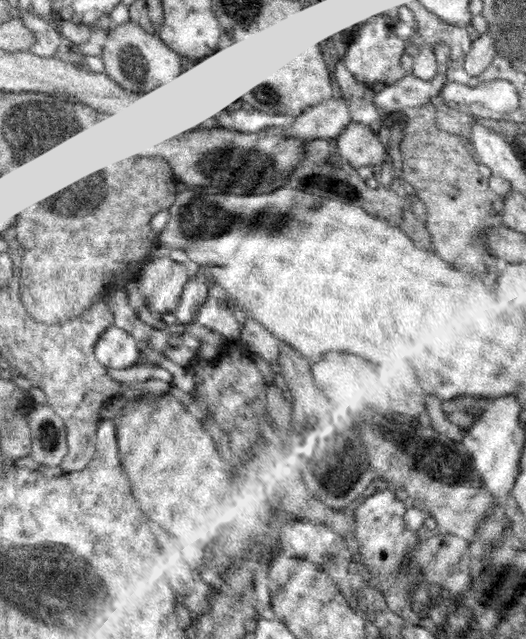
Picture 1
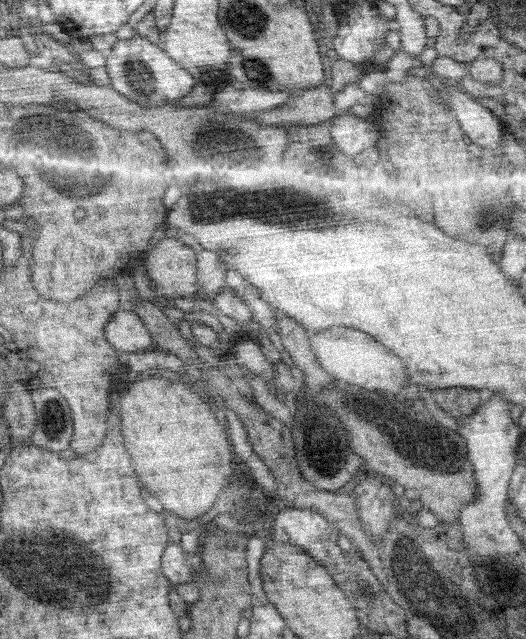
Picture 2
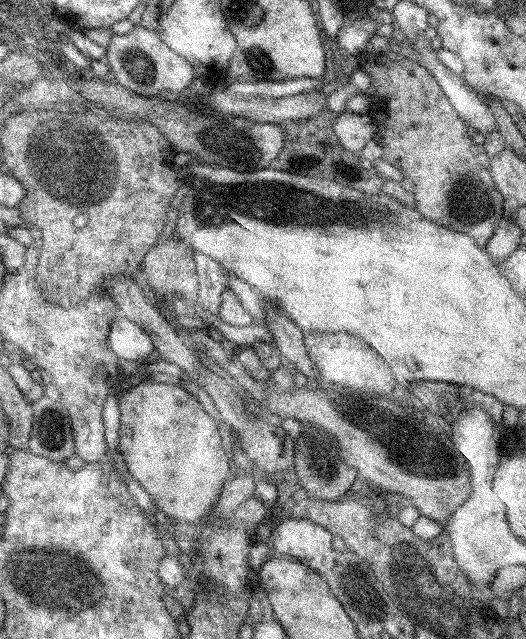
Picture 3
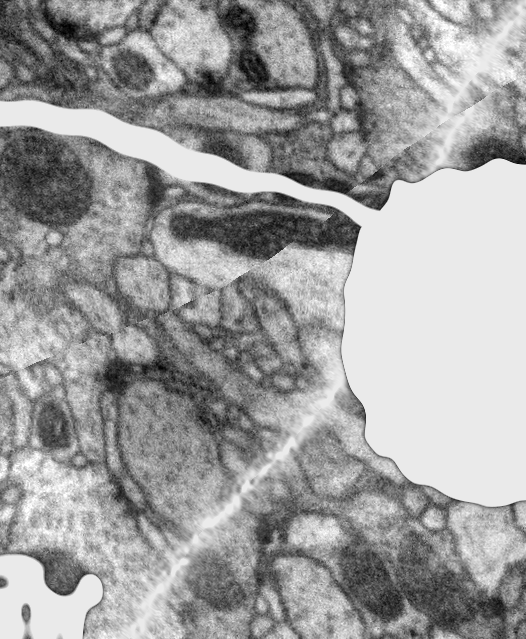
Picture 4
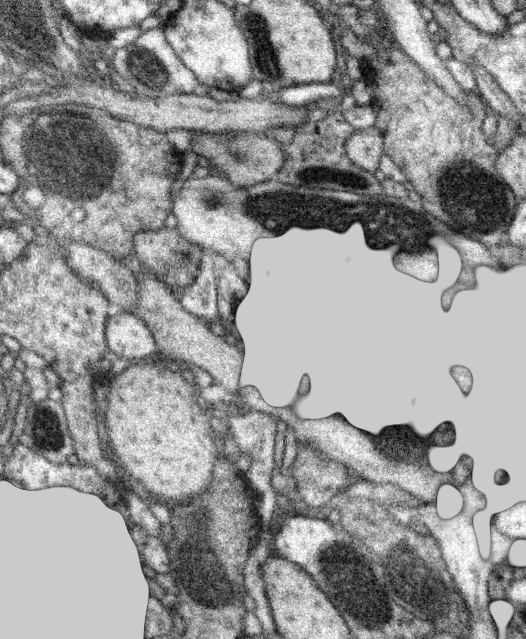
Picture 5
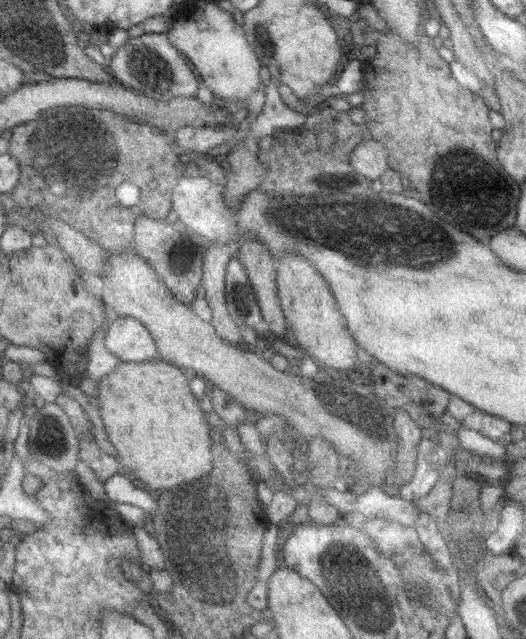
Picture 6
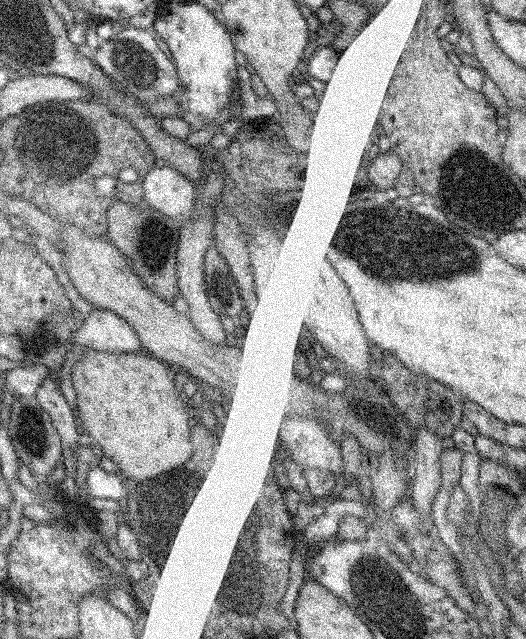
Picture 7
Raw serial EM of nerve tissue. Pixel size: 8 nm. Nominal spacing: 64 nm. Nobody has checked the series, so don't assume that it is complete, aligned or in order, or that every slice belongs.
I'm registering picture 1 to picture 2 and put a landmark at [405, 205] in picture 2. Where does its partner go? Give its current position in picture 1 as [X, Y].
[397, 222]

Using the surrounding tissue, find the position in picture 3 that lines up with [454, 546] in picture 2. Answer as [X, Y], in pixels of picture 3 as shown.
[454, 553]

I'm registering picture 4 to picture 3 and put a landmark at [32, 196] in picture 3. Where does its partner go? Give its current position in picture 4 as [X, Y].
[3, 214]

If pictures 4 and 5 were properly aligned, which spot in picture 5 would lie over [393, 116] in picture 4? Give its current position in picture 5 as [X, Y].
[408, 111]

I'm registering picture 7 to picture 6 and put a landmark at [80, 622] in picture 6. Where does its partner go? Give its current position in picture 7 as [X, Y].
[69, 618]

